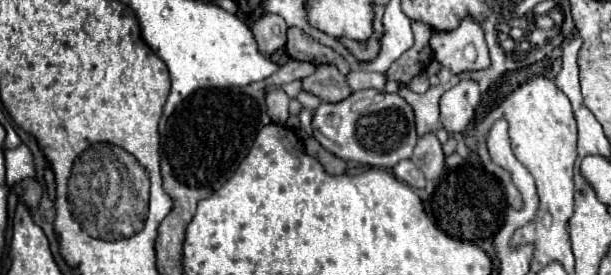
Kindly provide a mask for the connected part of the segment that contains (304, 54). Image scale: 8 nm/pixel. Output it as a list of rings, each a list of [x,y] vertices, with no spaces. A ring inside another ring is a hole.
[[[291,28],[287,34],[286,50],[291,58],[303,60],[303,62],[313,62],[313,64],[331,64],[337,66],[343,74],[347,74],[347,64],[345,60],[335,54],[331,48],[321,46],[319,42],[309,40],[303,32],[297,28]]]

